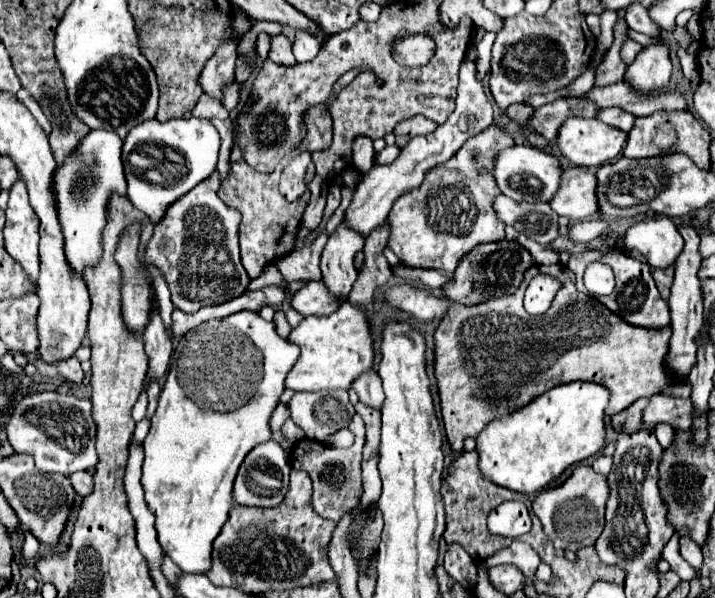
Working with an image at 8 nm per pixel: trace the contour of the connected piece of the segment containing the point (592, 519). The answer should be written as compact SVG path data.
M578 466L574 474L558 488L548 488L540 492L532 510L540 518L546 536L560 550L580 550L594 546L600 532L604 530L604 510L608 500L608 482L604 474L596 474L590 466Z

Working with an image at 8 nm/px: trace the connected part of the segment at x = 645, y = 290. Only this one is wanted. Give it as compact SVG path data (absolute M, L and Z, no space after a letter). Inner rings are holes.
M582 252L582 254L572 254L570 256L570 262L568 262L568 268L576 274L576 286L578 290L584 290L584 284L582 284L582 276L584 276L584 270L590 262L604 262L608 264L612 270L614 270L614 276L616 276L616 288L610 296L604 296L604 298L598 298L606 308L610 308L614 314L618 314L624 322L632 324L632 326L640 326L640 328L666 328L670 326L670 312L668 312L668 304L660 298L658 294L658 288L654 284L654 278L650 274L650 270L646 268L646 264L634 260L634 258L628 258L624 252L610 252L610 254L602 254L602 252Z

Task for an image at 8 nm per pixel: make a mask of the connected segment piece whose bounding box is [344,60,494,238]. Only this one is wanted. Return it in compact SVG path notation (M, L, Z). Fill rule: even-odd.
M464 60L464 64L460 66L458 98L456 98L456 110L452 112L452 116L444 124L440 124L434 132L412 138L402 148L402 154L392 164L388 164L388 166L374 164L372 166L370 172L364 174L364 180L360 182L360 186L356 186L354 198L344 212L344 224L350 230L368 238L368 234L372 230L376 230L378 226L382 226L386 222L386 216L388 216L392 204L406 192L422 186L422 176L425 179L425 174L430 168L449 160L470 136L476 136L484 128L488 128L492 124L492 114L494 114L492 104L488 102L488 98L484 94L482 82L476 78L476 64L470 60Z

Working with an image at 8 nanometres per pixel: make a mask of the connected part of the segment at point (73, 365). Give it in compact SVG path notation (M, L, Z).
M78 358L64 360L64 362L56 364L56 368L58 368L58 372L64 376L64 379L71 383L80 384L84 379L84 372L82 368L80 368Z

